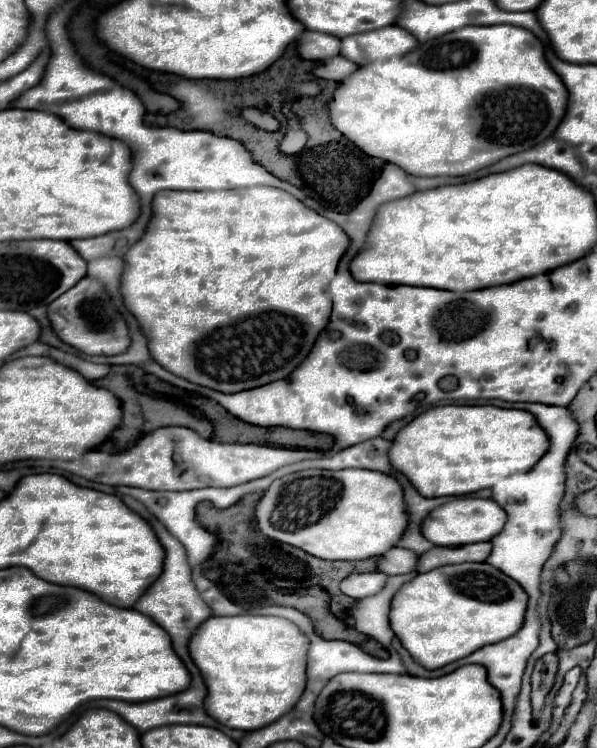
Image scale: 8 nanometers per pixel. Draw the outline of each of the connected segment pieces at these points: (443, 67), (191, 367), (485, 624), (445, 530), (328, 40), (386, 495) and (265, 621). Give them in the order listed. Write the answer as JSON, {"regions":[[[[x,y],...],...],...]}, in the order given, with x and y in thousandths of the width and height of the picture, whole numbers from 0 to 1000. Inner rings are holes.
{"regions":[[[[781,33],[777,39],[764,39],[764,41],[744,44],[737,49],[727,49],[714,57],[704,57],[697,66],[690,66],[677,76],[657,76],[647,82],[626,82],[616,87],[603,87],[596,92],[596,98],[583,100],[576,108],[566,111],[559,130],[549,135],[549,154],[553,154],[553,164],[583,189],[590,189],[600,199],[606,199],[610,205],[616,205],[623,210],[633,210],[633,213],[667,221],[683,234],[693,234],[693,237],[727,237],[727,234],[771,237],[771,234],[787,234],[787,231],[794,231],[807,223],[817,223],[851,207],[881,202],[891,194],[901,194],[905,189],[911,189],[911,183],[918,183],[931,172],[938,159],[945,156],[948,135],[951,135],[951,122],[945,119],[945,111],[918,90],[918,84],[911,79],[911,63],[888,41],[881,41],[874,36],[858,36],[858,33],[807,33],[807,36]]],[[[412,250],[412,253],[392,253],[392,255],[357,255],[372,253],[342,253],[342,255],[312,255],[312,253],[271,253],[258,261],[255,266],[255,293],[248,295],[245,301],[245,309],[241,314],[211,336],[208,341],[208,362],[204,362],[204,370],[201,370],[201,392],[208,397],[208,408],[211,413],[228,424],[238,445],[245,448],[248,453],[248,467],[251,467],[251,475],[261,485],[275,488],[275,493],[281,493],[285,499],[305,504],[305,507],[315,507],[318,512],[328,512],[328,515],[338,515],[338,517],[352,517],[352,520],[362,520],[362,523],[372,523],[372,525],[399,525],[399,523],[409,523],[409,520],[425,520],[425,517],[436,517],[436,515],[446,515],[446,512],[456,512],[456,509],[466,509],[466,507],[479,507],[489,493],[496,493],[496,488],[503,488],[503,483],[509,483],[509,477],[519,472],[536,440],[543,440],[543,434],[549,432],[549,424],[553,424],[553,416],[556,416],[556,402],[546,392],[546,384],[549,378],[556,376],[556,370],[563,368],[563,357],[566,357],[566,349],[576,338],[576,333],[583,330],[583,317],[580,311],[556,295],[549,295],[546,290],[536,290],[529,282],[509,277],[496,263],[489,263],[486,258],[479,255],[469,255],[462,250]]],[[[817,753],[744,755],[717,766],[700,766],[690,777],[663,790],[653,809],[653,841],[697,886],[704,886],[710,894],[734,894],[794,873],[811,862],[851,854],[858,846],[864,846],[864,841],[871,841],[881,820],[881,806],[884,795],[878,787],[861,774]]],[[[764,664],[750,672],[724,680],[714,689],[714,694],[707,697],[704,710],[727,729],[767,731],[767,729],[784,729],[784,726],[821,723],[831,713],[838,713],[844,699],[848,699],[848,686],[831,670],[797,667],[797,664]]],[[[513,41],[496,55],[496,71],[506,79],[519,79],[519,82],[536,82],[543,76],[566,74],[566,63],[570,63],[570,52],[549,49],[546,44]]],[[[513,627],[482,632],[462,640],[425,680],[432,707],[459,723],[499,731],[533,747],[549,750],[600,750],[637,745],[643,737],[663,731],[663,718],[677,713],[677,662],[660,638],[616,627]]],[[[415,820],[395,825],[355,822],[318,852],[315,870],[328,892],[335,894],[342,916],[348,921],[348,929],[342,934],[345,953],[379,972],[422,977],[436,975],[439,969],[452,969],[456,964],[462,964],[462,959],[482,953],[482,948],[496,943],[503,926],[509,924],[516,854],[482,828],[452,822],[415,822]]]]}

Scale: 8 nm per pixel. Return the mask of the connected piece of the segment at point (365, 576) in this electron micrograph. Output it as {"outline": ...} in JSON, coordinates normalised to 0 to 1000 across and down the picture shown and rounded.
{"outline":[[[626,763],[626,766],[590,766],[570,779],[570,790],[590,801],[606,801],[616,795],[633,793],[643,785],[650,769]]]}

